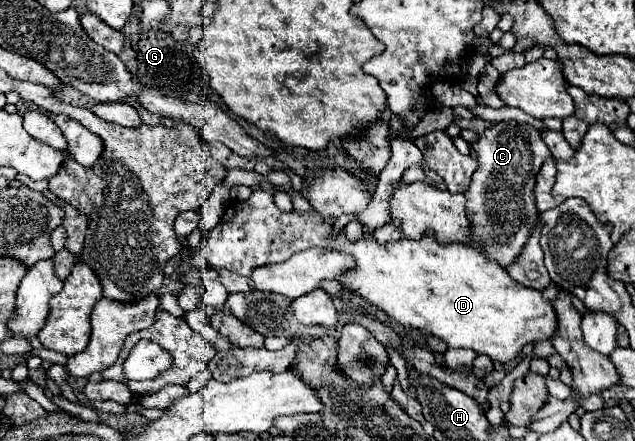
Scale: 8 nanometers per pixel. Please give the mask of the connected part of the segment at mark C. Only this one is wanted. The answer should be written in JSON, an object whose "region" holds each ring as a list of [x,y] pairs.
{"region":[[[495,123],[479,135],[477,143],[471,145],[471,155],[479,161],[479,171],[475,171],[471,187],[465,195],[471,211],[475,211],[475,235],[483,239],[483,243],[475,247],[485,251],[491,261],[507,267],[515,261],[533,229],[537,217],[533,195],[535,175],[549,157],[549,151],[533,127]]]}

